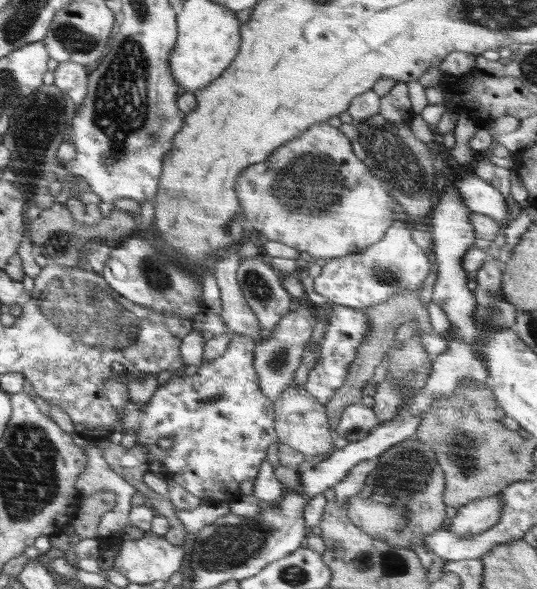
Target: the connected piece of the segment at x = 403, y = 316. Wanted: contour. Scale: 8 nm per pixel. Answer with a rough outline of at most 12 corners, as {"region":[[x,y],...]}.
{"region":[[399,292],[365,309],[369,332],[346,383],[325,405],[329,429],[361,402],[396,330],[417,322],[433,336],[420,292]]}

